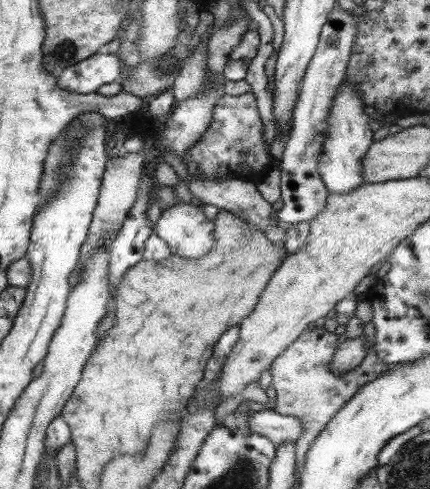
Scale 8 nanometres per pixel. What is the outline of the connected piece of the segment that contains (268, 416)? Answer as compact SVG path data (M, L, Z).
M272 409L254 411L250 417L250 430L269 437L274 444L281 445L284 441L298 440L302 435L302 420L296 416L284 416Z

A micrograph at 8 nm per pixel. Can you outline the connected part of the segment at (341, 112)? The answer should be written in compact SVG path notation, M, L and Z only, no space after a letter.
M344 81L338 87L338 93L334 97L330 115L326 119L328 131L326 139L322 145L322 154L318 155L318 172L326 185L326 189L332 193L345 193L354 188L362 186L365 177L362 176L362 159L366 156L366 151L370 150L372 145L372 130L368 124L368 116L364 114L364 104L362 97L358 95L354 85Z

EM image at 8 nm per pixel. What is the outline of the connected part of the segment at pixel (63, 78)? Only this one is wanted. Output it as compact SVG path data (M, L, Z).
M99 51L89 59L65 68L58 77L58 86L74 94L90 94L100 86L120 78L122 62L116 54Z

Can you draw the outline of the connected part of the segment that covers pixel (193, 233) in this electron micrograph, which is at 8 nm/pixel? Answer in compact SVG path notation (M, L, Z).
M180 203L162 213L154 233L168 245L171 254L192 260L209 254L216 242L215 228L202 209Z

